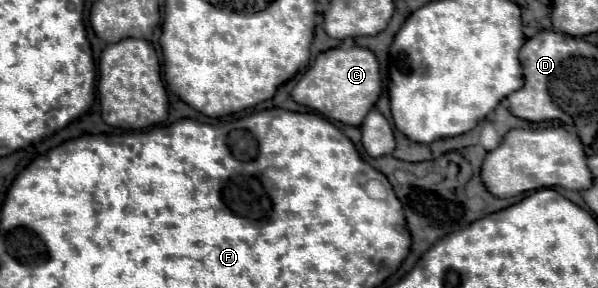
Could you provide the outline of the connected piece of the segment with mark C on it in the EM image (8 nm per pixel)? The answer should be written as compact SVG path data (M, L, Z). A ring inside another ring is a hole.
M345 39L335 48L320 53L314 65L302 75L292 89L292 99L300 105L316 109L326 119L340 121L344 125L360 125L364 115L374 107L380 95L378 61L372 51L356 45L353 39Z

